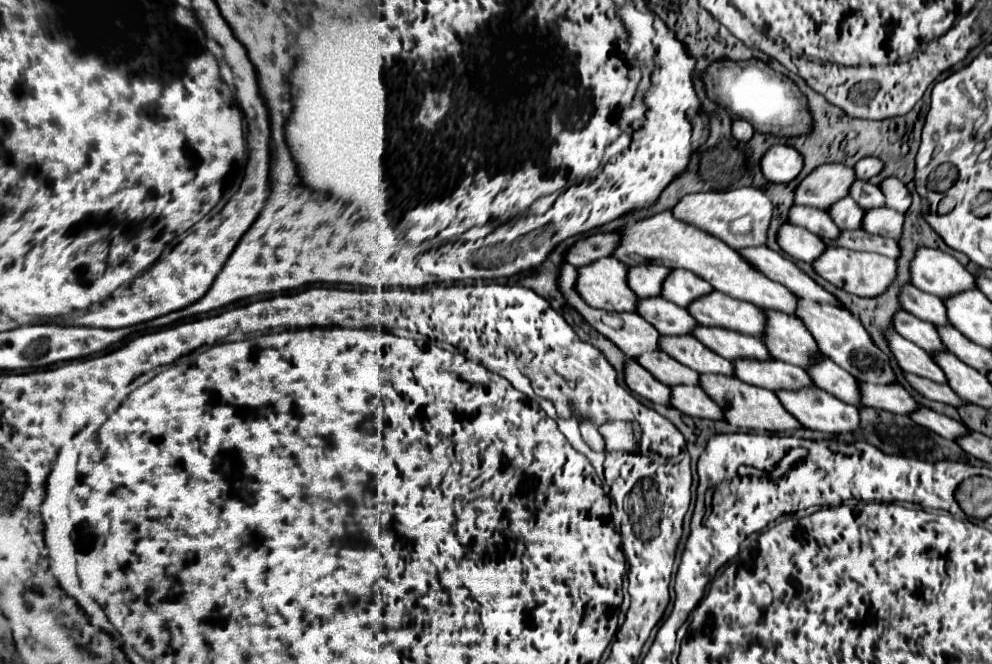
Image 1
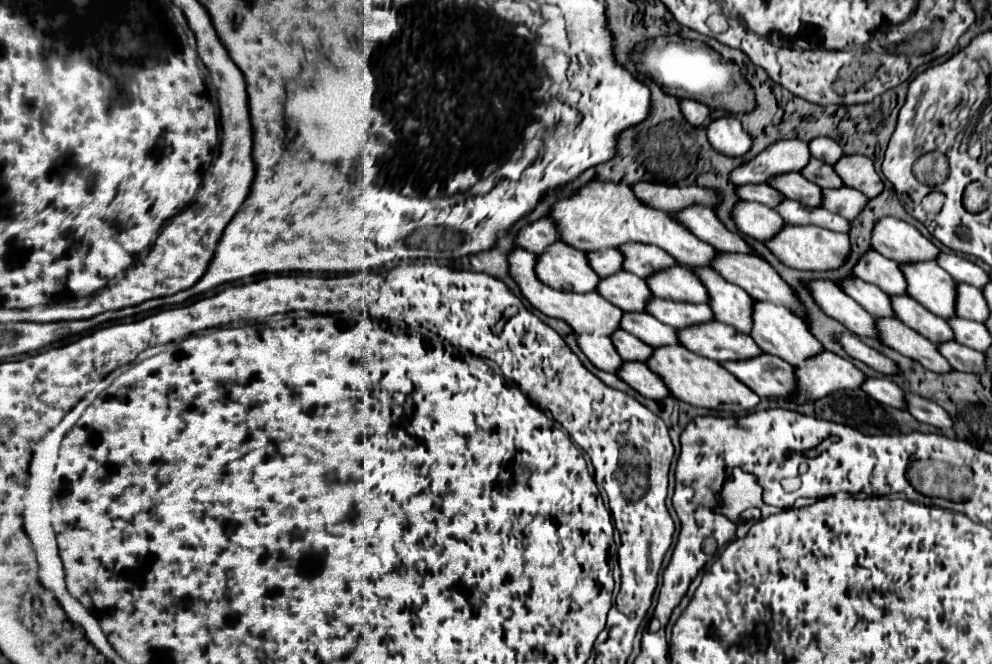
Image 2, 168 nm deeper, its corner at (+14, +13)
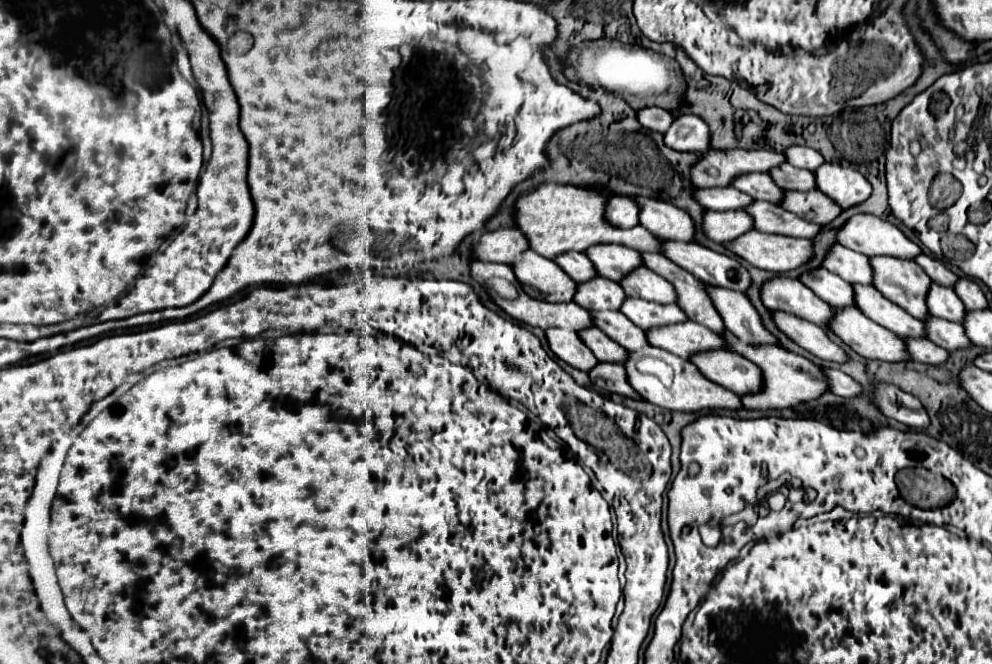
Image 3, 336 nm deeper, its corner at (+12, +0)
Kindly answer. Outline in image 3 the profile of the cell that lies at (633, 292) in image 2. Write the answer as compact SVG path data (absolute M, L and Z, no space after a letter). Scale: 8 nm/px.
M592 277L584 283L576 285L574 299L584 309L620 309L620 301L624 301L624 291L616 281L608 281L604 277Z

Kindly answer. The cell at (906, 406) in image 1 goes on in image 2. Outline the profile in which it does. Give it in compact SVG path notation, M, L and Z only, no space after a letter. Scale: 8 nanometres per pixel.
M822 352L822 356L806 360L806 364L796 370L798 380L802 380L802 388L810 388L818 398L830 396L836 390L858 390L866 382L866 374L862 370L832 352Z

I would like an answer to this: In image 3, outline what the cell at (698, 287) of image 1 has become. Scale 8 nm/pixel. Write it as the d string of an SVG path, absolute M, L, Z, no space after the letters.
M592 245L584 251L584 255L592 261L600 277L608 277L612 281L620 281L624 273L642 265L638 251L628 249L624 245Z

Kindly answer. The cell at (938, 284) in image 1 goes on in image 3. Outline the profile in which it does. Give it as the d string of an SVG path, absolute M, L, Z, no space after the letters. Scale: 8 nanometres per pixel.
M870 213L852 215L836 231L836 241L868 257L890 255L900 259L914 259L920 255L920 247L912 243L896 225Z

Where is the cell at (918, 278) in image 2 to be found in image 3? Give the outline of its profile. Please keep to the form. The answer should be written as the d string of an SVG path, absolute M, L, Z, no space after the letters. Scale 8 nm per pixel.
M888 255L870 257L870 265L874 271L872 285L892 303L900 305L916 319L928 317L928 307L924 305L924 295L928 293L928 285L932 279L908 259L894 259Z

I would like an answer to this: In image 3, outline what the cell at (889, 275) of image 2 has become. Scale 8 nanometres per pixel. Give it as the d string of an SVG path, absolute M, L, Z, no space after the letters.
M834 243L824 261L822 267L840 275L848 283L862 283L862 285L872 285L872 269L868 265L868 257L862 253L856 253L848 247L842 247Z

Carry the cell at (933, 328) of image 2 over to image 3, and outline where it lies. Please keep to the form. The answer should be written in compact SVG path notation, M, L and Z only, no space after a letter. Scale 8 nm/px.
M854 283L854 305L874 323L890 329L898 337L924 337L924 323L910 317L896 303L888 301L872 285Z

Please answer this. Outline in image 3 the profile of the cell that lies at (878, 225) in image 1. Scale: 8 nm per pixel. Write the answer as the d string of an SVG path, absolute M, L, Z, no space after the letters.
M818 189L786 191L780 201L780 207L816 225L828 225L842 211L830 197L826 197Z

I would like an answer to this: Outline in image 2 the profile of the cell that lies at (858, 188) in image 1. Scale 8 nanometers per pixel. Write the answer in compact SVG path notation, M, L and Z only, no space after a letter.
M810 160L810 164L806 166L806 172L802 172L808 180L814 180L814 184L818 184L820 188L842 188L844 182L842 178L836 174L834 166L822 162L822 160Z

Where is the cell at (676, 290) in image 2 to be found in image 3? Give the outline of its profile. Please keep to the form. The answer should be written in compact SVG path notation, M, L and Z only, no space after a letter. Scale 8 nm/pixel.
M646 267L632 269L628 275L624 275L620 279L620 287L628 297L640 297L656 303L676 303L676 293L672 285L668 285L668 281Z

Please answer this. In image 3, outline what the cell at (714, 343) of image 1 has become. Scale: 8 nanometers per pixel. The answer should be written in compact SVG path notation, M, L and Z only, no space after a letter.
M634 297L624 299L620 313L624 313L640 329L650 329L650 327L658 327L658 325L672 325L672 323L686 321L682 309L676 307L674 303L660 305L660 303L652 303L652 301L644 301L644 299L634 299Z

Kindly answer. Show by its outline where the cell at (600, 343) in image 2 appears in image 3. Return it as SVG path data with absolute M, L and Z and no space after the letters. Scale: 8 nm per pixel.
M546 329L546 339L554 355L568 365L588 371L592 365L596 365L596 357L592 357L592 351L576 337L576 333L566 331L566 329Z

